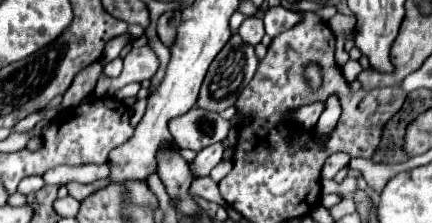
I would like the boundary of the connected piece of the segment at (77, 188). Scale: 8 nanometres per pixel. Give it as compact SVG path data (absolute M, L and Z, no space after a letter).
M102 179L102 181L94 181L94 183L68 183L66 187L68 187L68 193L74 197L74 199L78 199L78 201L82 201L84 197L88 197L90 193L94 193L96 189L102 189L102 187L106 187L108 185L108 179Z

